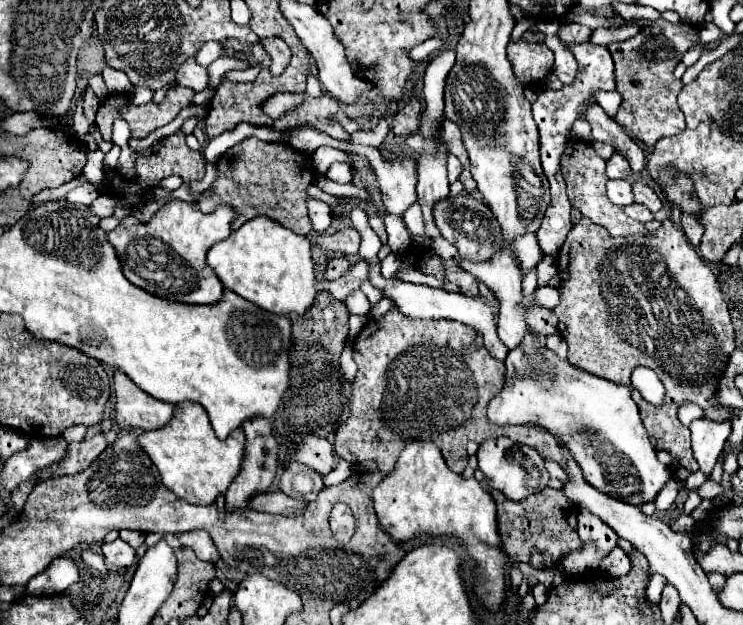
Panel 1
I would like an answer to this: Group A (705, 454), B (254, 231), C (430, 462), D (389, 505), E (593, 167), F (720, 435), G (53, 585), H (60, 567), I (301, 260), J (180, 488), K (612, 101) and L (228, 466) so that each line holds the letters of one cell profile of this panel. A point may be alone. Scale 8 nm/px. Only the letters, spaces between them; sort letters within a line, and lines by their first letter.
A F
B I
C D
E
G H
J L
K

